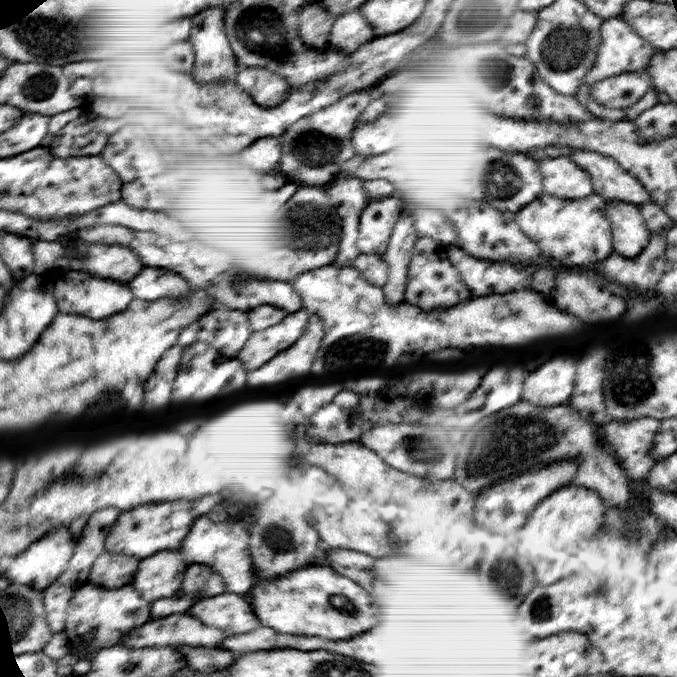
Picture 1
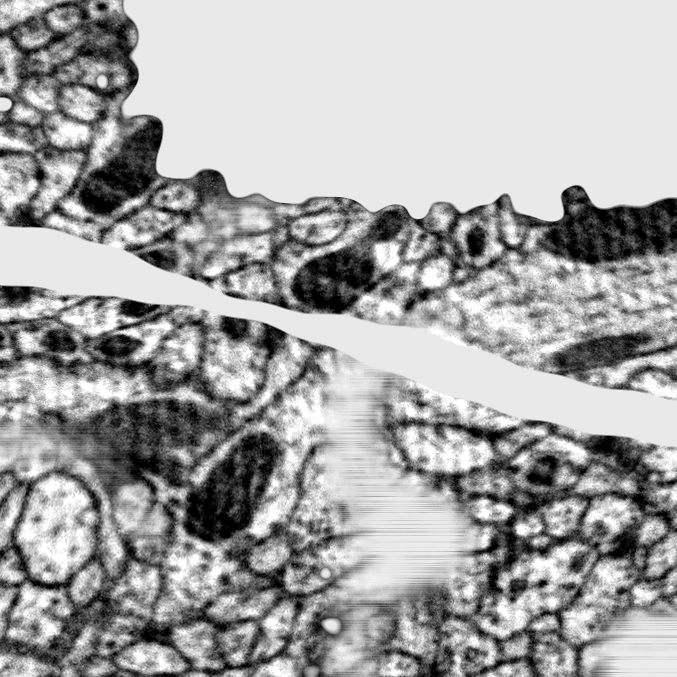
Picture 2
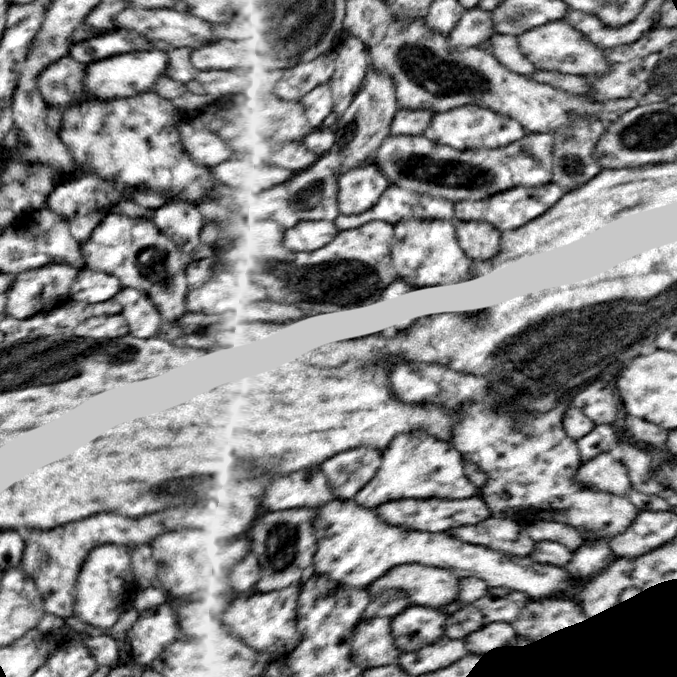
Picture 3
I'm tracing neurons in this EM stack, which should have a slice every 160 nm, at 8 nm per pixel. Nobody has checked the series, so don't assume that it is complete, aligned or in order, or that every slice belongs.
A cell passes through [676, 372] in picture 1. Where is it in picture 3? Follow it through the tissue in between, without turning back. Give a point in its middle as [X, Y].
[667, 405]

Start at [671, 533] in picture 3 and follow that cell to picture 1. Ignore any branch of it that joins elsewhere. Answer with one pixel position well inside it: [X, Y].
[558, 524]

